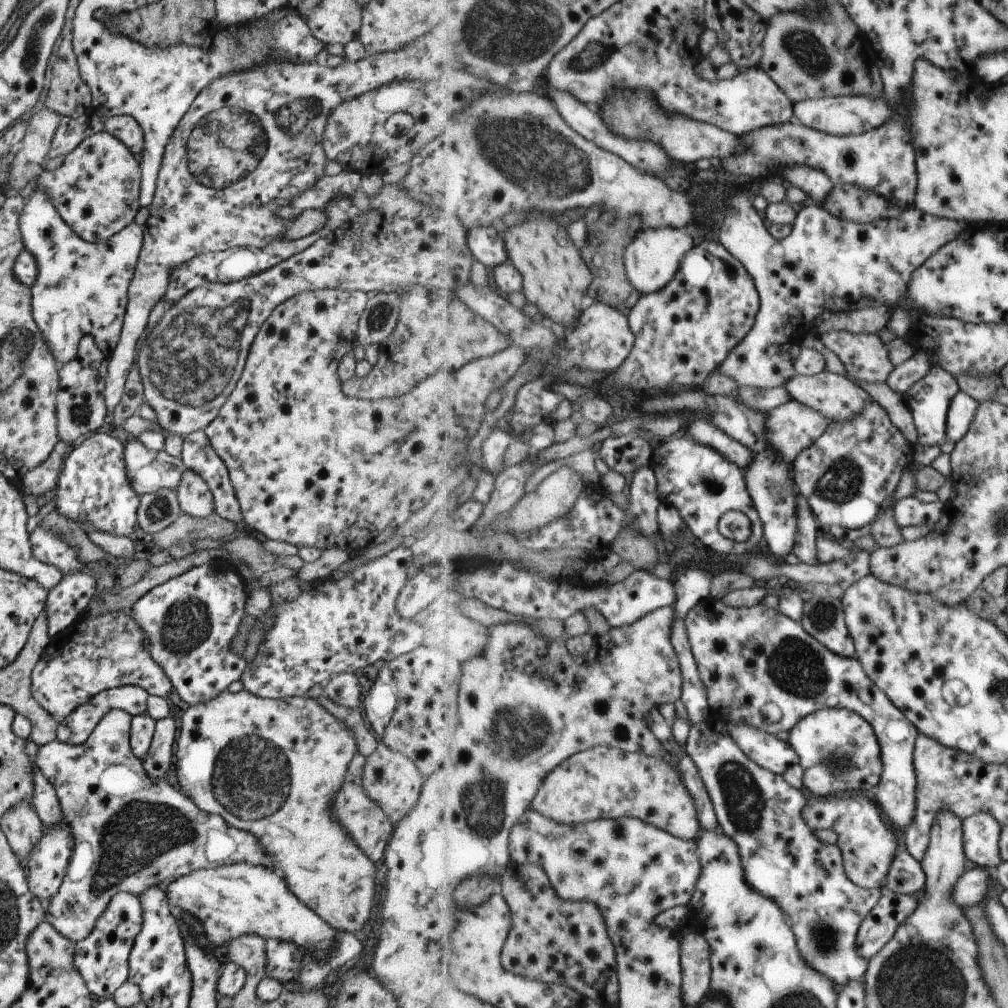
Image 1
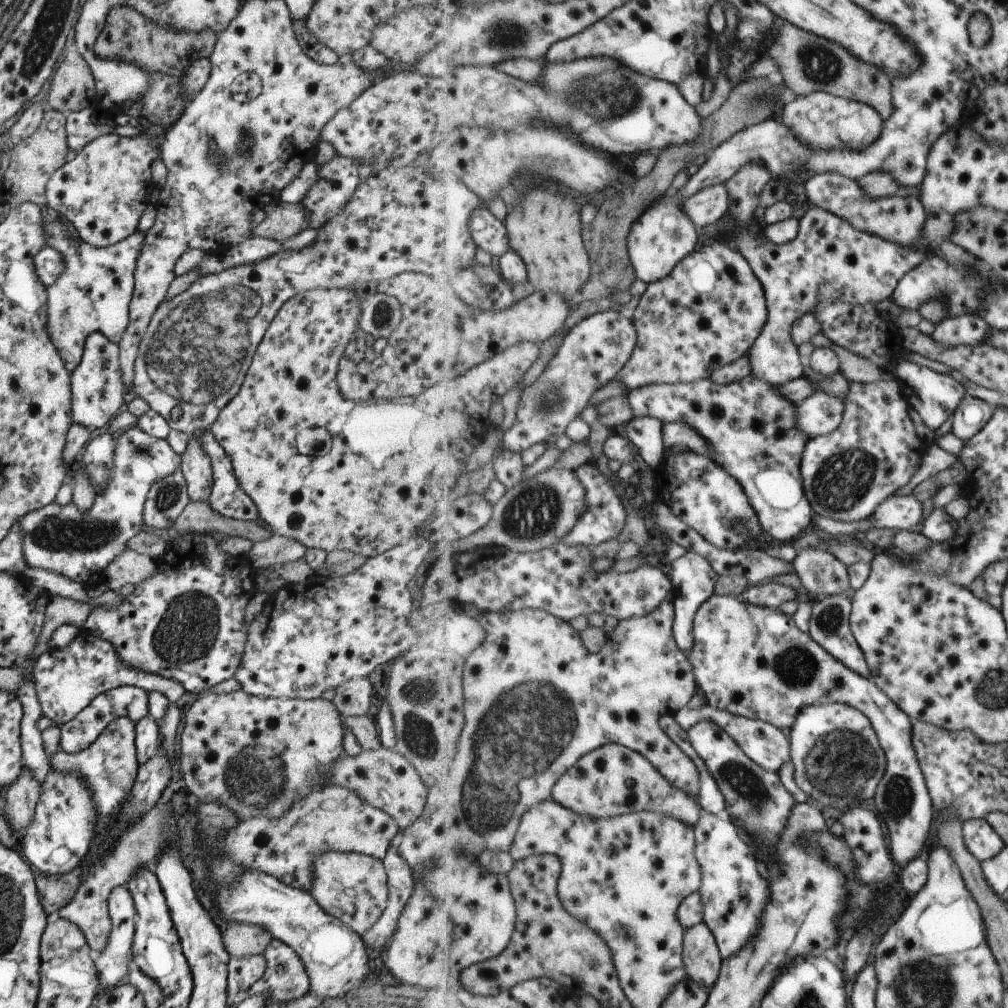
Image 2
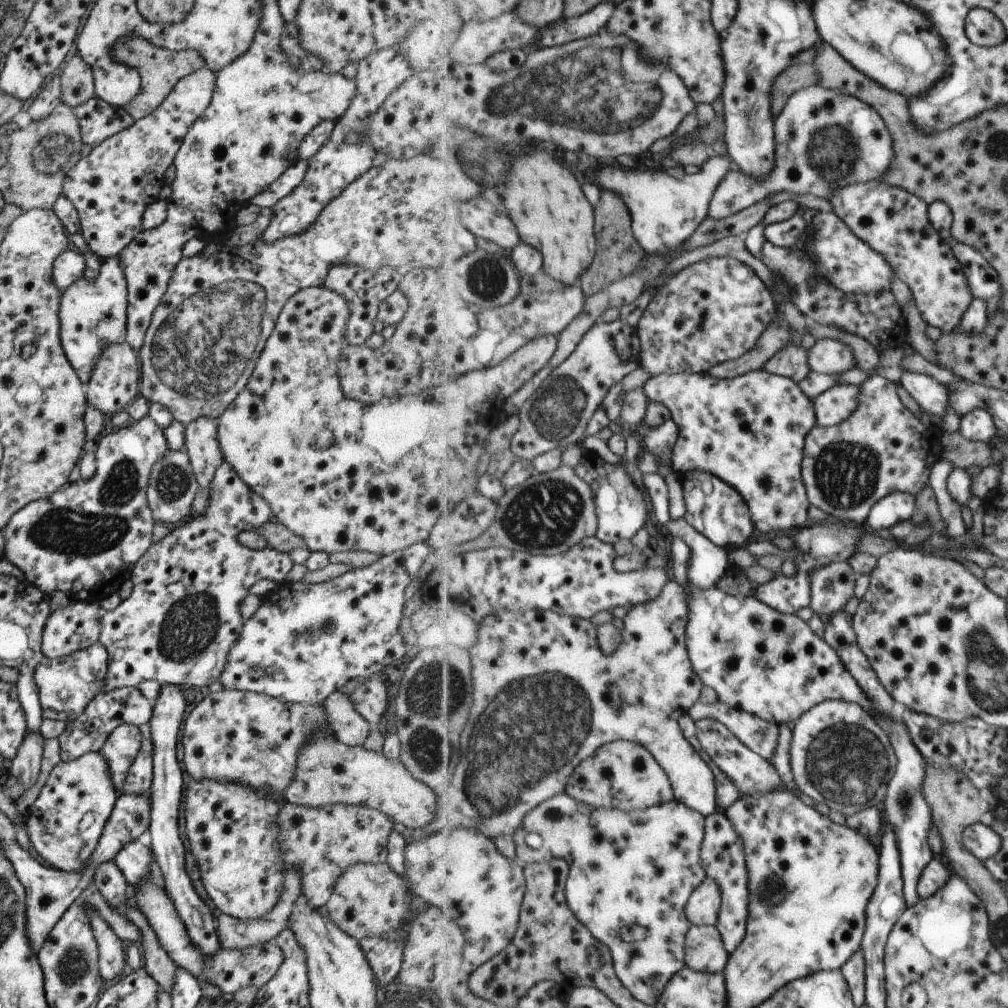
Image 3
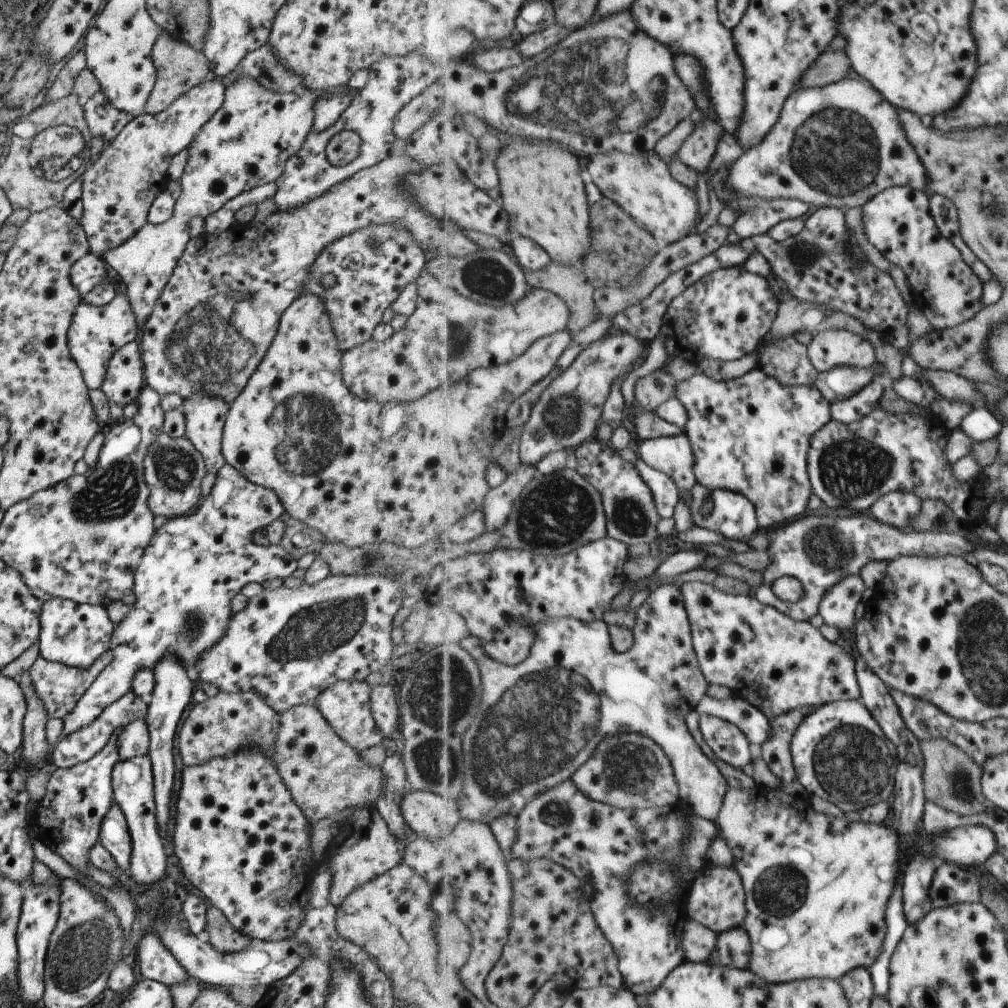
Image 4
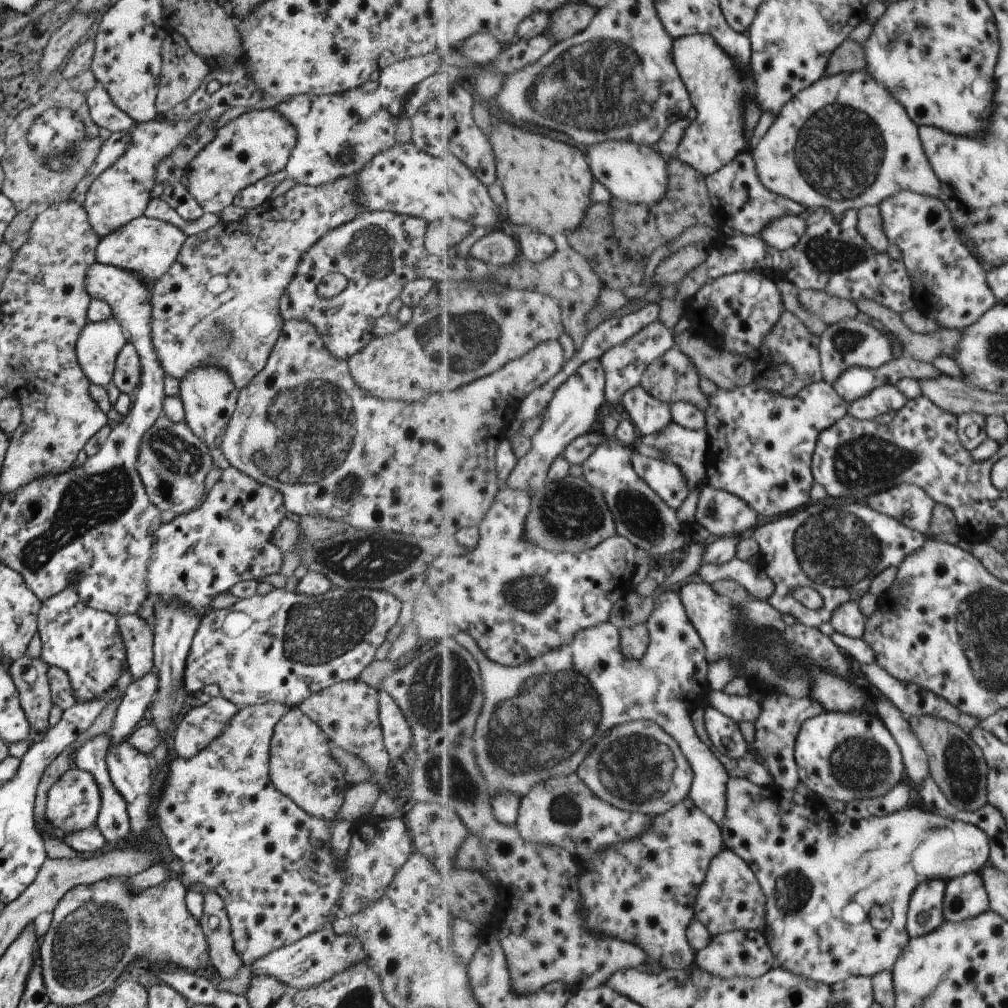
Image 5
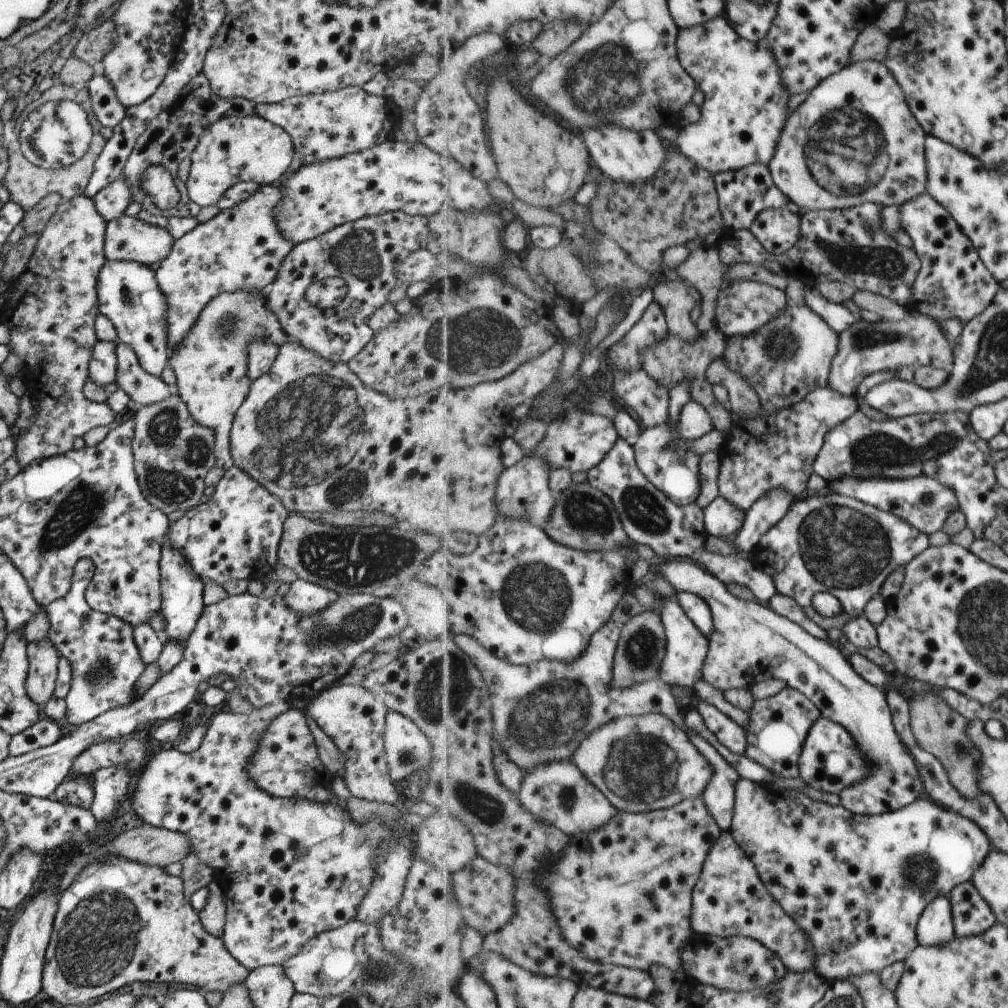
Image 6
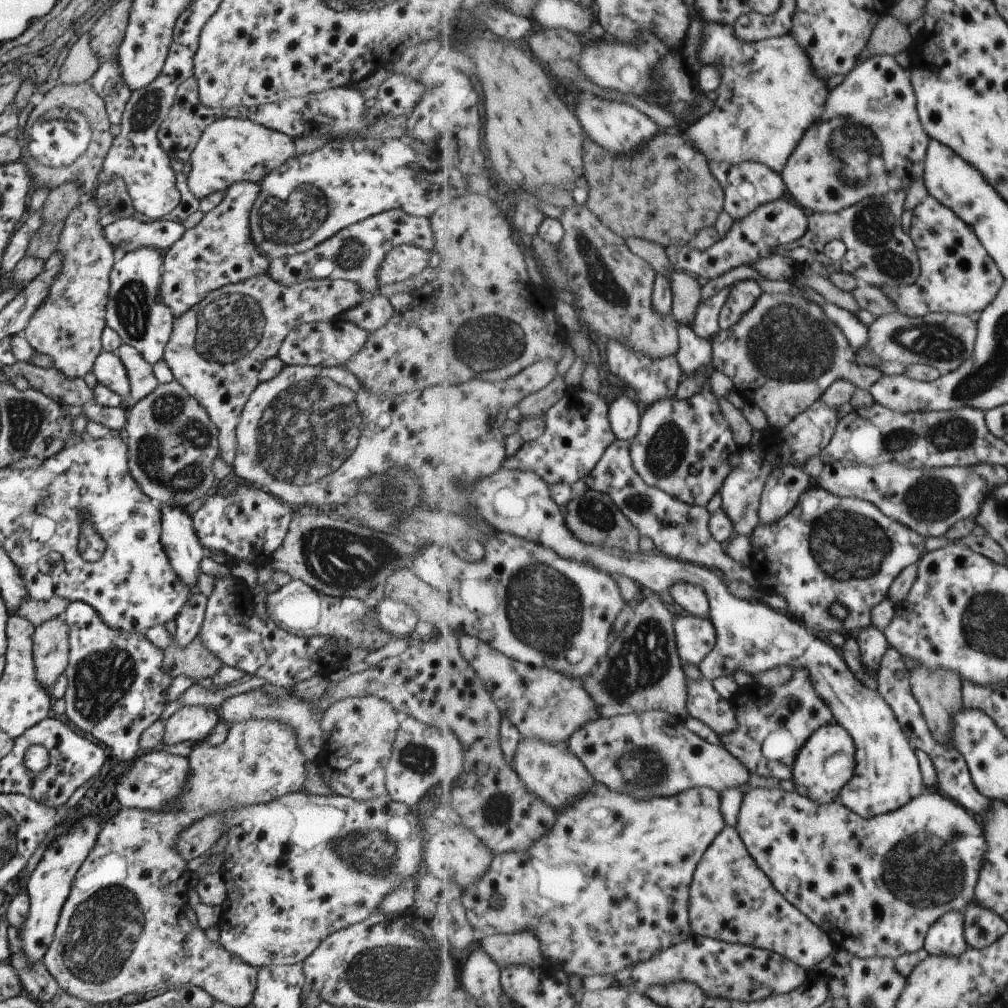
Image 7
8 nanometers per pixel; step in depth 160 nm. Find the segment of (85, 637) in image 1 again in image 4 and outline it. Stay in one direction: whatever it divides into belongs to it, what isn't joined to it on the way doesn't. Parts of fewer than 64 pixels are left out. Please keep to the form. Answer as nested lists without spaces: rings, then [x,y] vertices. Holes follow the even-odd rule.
[[[107,650],[87,670],[77,670],[73,667],[65,666],[55,661],[48,661],[37,657],[37,660],[28,668],[31,679],[32,689],[38,696],[38,699],[44,704],[48,718],[62,718],[77,704],[77,701],[89,685],[95,680],[95,677],[109,664],[112,659],[112,652]]]

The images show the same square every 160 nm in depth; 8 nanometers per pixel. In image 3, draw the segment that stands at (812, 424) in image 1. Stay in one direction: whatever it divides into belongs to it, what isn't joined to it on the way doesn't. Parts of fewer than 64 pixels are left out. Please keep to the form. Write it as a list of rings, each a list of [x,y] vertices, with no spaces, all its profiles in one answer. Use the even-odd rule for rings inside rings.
[[[837,385],[818,396],[814,400],[817,426],[830,427],[847,421],[860,408],[861,394],[859,385]]]

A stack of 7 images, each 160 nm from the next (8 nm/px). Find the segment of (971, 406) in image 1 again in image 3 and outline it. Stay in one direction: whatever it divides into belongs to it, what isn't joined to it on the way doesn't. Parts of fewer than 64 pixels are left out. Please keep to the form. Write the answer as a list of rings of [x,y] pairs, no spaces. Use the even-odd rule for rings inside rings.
[[[985,409],[965,413],[959,424],[961,434],[972,441],[991,443],[1000,433],[993,415]]]

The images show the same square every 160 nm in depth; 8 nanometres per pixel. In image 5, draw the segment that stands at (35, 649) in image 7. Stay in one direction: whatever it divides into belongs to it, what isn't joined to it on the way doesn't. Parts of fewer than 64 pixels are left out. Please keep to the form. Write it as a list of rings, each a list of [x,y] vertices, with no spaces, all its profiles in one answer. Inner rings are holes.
[[[25,654],[8,666],[8,673],[18,692],[20,707],[33,731],[41,731],[48,726],[47,716],[52,704],[47,669],[48,665],[39,657],[29,658]]]

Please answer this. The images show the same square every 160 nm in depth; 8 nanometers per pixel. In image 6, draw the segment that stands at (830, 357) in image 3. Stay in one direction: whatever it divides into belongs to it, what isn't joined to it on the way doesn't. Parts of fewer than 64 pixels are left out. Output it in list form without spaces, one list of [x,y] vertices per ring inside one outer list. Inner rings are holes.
[[[911,312],[905,315],[900,321],[871,322],[861,317],[853,326],[840,334],[840,352],[832,364],[832,374],[830,375],[829,386],[837,392],[848,397],[856,397],[859,394],[862,382],[870,375],[884,370],[898,370],[904,366],[920,367],[923,365],[934,366],[938,369],[945,369],[951,372],[955,362],[954,350],[957,342],[951,344],[941,328],[941,324],[928,314],[912,316]]]

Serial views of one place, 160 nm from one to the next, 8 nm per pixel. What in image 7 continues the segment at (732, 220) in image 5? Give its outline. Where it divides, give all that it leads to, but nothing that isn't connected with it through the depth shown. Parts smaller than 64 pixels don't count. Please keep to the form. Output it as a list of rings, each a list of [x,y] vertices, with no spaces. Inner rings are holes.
[[[711,159],[709,164],[712,167],[713,174],[724,188],[726,196],[724,210],[734,221],[749,216],[762,204],[781,198],[783,192],[785,192],[786,184],[782,174],[775,172],[766,164],[751,161],[735,164],[717,159]]]

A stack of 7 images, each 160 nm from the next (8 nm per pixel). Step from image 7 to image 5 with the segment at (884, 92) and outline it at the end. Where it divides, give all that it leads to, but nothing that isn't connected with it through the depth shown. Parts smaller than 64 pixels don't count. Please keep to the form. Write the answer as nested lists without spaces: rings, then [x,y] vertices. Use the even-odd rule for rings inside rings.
[[[867,69],[850,73],[841,72],[829,77],[825,76],[820,81],[817,81],[815,85],[811,85],[808,89],[797,93],[796,96],[781,109],[779,116],[772,126],[758,142],[757,146],[750,151],[757,165],[758,177],[767,188],[770,188],[774,193],[802,204],[805,208],[817,210],[823,207],[829,209],[838,217],[854,208],[862,209],[866,206],[880,206],[883,201],[901,191],[913,191],[933,195],[934,197],[937,197],[940,193],[941,183],[935,171],[932,169],[928,155],[925,152],[924,143],[920,137],[920,126],[912,119],[908,110],[901,104],[901,101],[893,95],[885,85],[881,84],[867,71]]]

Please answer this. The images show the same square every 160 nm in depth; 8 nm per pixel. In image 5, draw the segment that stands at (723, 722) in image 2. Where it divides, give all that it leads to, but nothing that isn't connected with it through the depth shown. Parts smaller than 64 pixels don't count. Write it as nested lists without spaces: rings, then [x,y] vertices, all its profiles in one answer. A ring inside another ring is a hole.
[[[710,690],[709,704],[738,723],[741,721],[755,722],[762,711],[761,701],[754,699],[750,694],[738,696]]]

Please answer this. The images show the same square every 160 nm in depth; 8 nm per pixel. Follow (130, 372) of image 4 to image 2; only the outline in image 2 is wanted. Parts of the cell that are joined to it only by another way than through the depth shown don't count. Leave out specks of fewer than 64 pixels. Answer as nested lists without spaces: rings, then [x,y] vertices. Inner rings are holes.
[[[98,332],[89,334],[84,342],[81,360],[70,374],[70,391],[73,423],[94,430],[110,422],[124,408],[129,392],[118,365],[118,343],[111,342]]]

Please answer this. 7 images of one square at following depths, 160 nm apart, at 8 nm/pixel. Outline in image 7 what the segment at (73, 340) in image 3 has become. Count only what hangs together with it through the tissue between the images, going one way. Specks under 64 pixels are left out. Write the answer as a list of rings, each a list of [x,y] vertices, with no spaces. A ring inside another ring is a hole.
[[[101,350],[93,361],[91,370],[97,383],[106,386],[126,402],[130,384],[125,367],[122,366],[122,362],[116,353]]]

